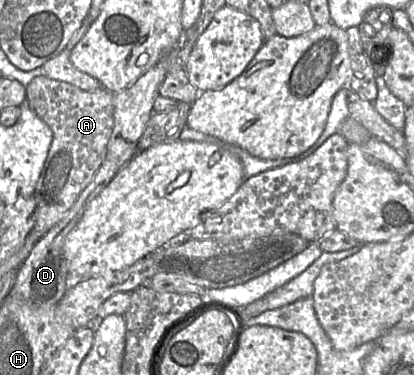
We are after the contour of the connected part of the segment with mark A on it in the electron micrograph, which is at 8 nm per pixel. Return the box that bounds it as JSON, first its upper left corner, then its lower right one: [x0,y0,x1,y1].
[20,75,114,261]

